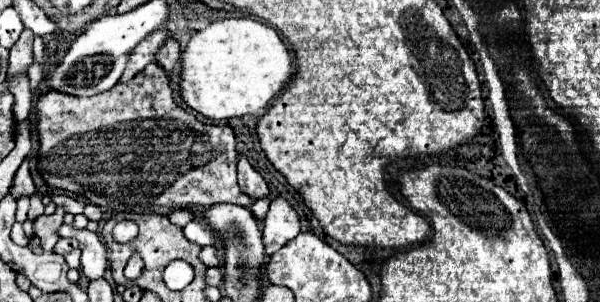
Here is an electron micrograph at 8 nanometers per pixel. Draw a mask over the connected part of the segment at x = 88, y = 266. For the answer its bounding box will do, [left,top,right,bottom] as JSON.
[69,227,107,279]

